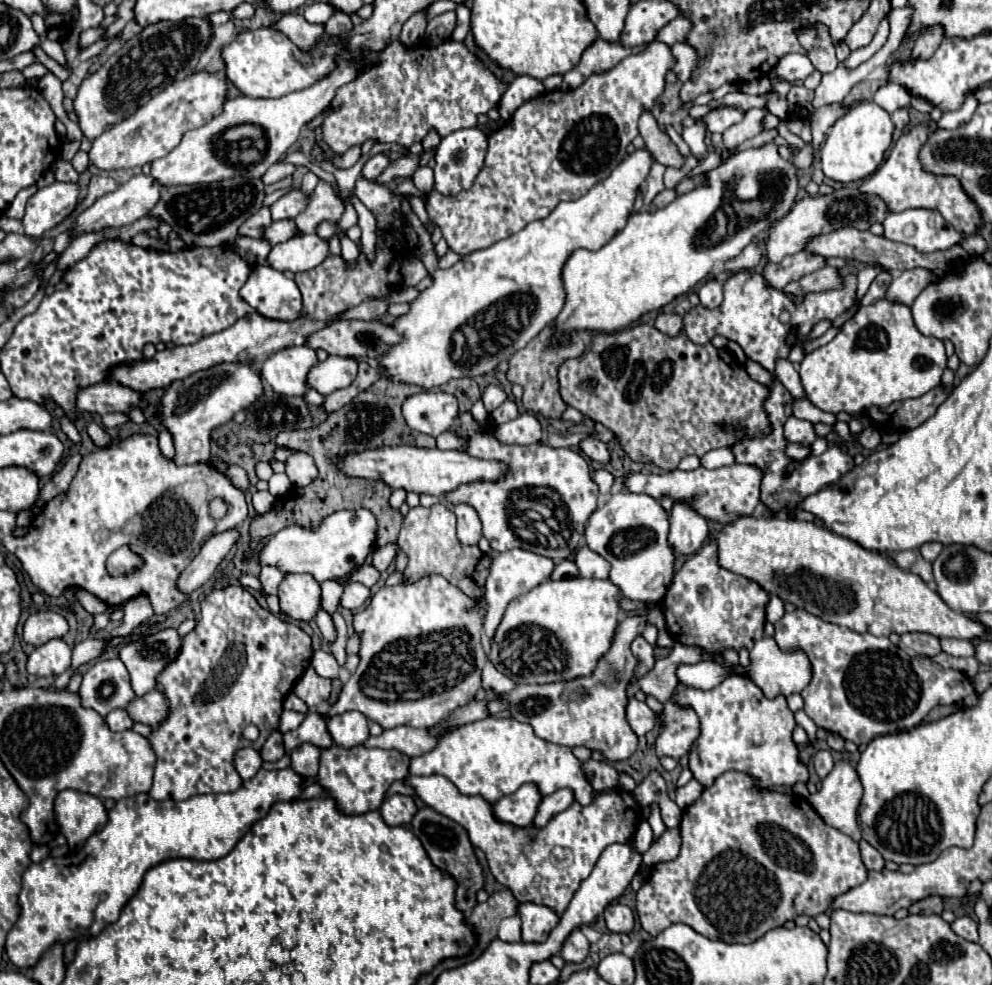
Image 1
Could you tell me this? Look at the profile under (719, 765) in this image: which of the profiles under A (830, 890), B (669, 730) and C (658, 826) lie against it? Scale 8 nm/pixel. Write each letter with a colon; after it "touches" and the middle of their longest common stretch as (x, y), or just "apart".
A: touches (748, 776)
B: touches (696, 716)
C: apart

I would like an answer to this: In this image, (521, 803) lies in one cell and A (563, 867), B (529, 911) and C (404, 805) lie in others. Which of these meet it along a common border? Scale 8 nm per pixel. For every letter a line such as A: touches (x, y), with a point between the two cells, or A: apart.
A: touches (505, 822)
B: apart
C: apart

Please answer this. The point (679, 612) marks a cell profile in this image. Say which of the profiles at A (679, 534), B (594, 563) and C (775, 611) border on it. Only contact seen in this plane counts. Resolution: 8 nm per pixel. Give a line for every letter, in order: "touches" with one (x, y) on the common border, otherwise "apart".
A: touches (698, 549)
B: apart
C: touches (765, 608)

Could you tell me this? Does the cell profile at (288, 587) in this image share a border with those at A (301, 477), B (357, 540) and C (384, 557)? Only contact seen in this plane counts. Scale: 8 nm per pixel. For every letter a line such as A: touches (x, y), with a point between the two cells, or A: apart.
A: apart
B: touches (305, 572)
C: apart

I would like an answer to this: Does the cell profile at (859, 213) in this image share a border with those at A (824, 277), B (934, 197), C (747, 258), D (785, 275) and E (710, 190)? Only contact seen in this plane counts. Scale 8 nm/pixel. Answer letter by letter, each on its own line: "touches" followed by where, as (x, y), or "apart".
A: apart
B: touches (877, 195)
C: touches (764, 247)
D: touches (785, 256)
E: touches (781, 218)

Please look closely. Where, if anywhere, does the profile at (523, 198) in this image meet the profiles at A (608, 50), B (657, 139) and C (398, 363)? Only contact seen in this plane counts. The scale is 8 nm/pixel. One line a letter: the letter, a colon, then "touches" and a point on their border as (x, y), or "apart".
A: touches (596, 73)
B: touches (638, 121)
C: touches (549, 212)

